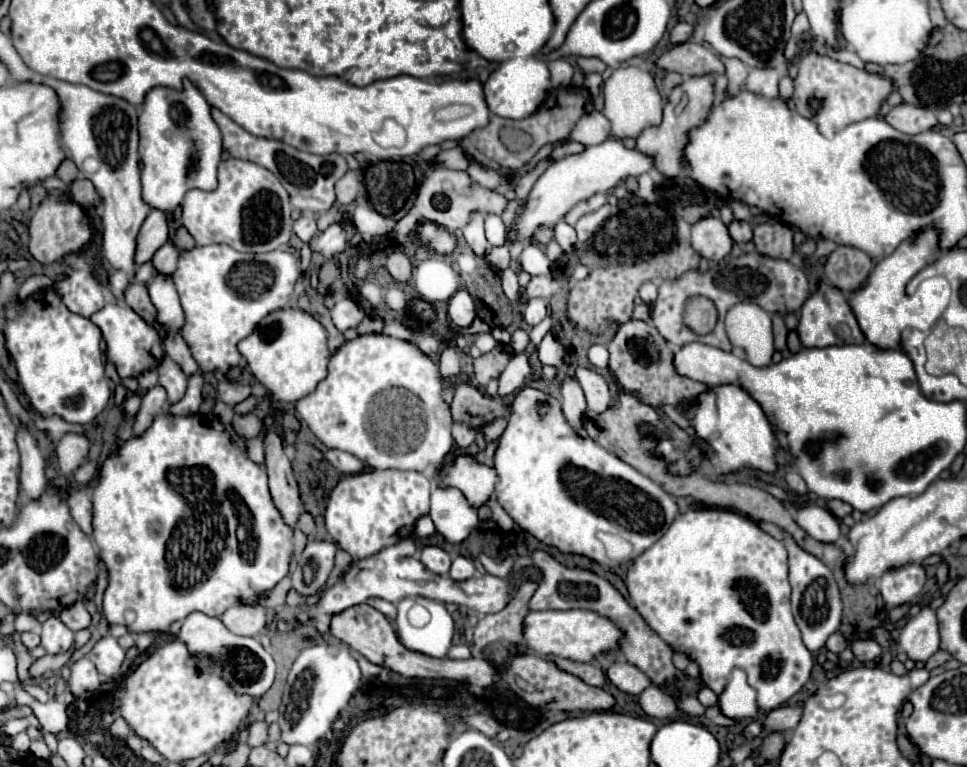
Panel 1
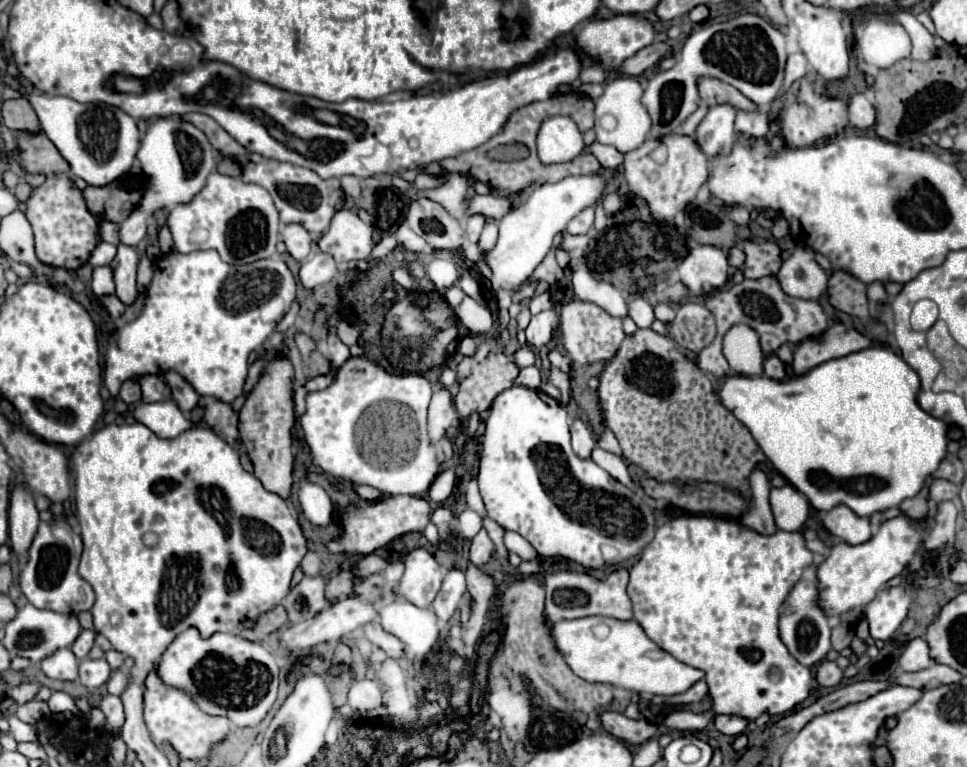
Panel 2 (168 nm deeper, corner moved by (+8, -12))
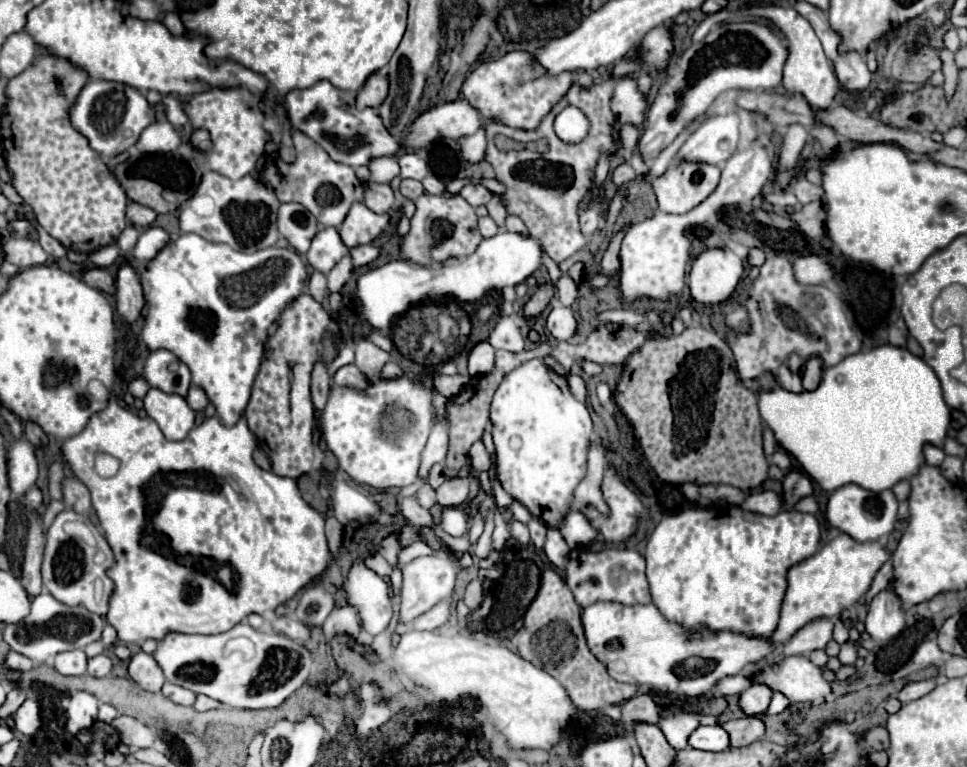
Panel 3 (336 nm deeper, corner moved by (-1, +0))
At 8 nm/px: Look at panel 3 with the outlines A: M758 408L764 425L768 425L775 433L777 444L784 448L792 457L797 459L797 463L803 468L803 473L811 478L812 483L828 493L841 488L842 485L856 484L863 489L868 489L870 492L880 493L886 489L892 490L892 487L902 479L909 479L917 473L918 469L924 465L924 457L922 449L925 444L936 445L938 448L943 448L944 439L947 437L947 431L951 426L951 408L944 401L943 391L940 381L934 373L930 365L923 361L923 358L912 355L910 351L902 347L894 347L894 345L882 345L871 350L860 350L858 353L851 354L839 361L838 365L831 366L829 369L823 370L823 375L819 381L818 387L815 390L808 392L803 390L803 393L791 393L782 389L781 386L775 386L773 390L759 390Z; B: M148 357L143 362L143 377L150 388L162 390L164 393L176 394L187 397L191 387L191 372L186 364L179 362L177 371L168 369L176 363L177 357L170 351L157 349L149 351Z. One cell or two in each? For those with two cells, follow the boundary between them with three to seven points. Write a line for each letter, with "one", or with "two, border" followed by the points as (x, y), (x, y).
A: one
B: one

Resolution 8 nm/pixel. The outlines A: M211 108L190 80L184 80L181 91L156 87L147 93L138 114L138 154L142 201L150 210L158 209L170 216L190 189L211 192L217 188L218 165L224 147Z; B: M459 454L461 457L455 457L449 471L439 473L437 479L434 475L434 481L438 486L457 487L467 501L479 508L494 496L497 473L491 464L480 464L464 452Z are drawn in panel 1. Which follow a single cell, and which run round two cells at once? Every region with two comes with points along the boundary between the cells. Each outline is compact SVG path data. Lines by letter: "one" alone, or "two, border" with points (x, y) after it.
A: one
B: one

